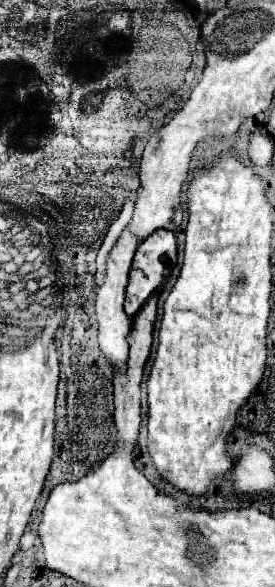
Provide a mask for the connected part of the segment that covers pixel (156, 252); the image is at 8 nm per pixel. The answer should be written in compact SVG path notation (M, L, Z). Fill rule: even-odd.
M158 229L148 239L144 239L140 243L140 247L136 249L134 261L132 261L130 281L128 281L128 287L126 287L124 309L126 309L128 315L134 317L144 307L144 303L150 299L150 295L154 295L158 291L158 287L166 281L166 277L170 275L174 265L176 265L176 237L174 237L172 231Z

